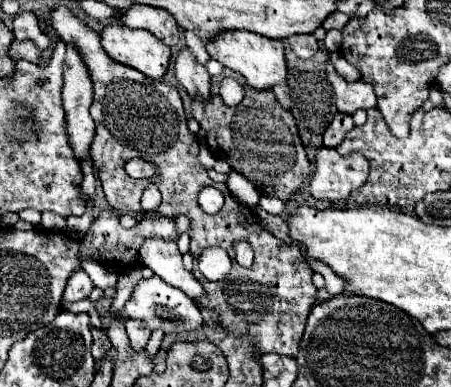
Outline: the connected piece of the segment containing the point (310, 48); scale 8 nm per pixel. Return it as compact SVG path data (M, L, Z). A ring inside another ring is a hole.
M292 35L292 37L288 37L288 43L290 43L292 51L296 53L296 57L300 57L300 59L310 59L318 51L318 43L316 43L314 35Z

